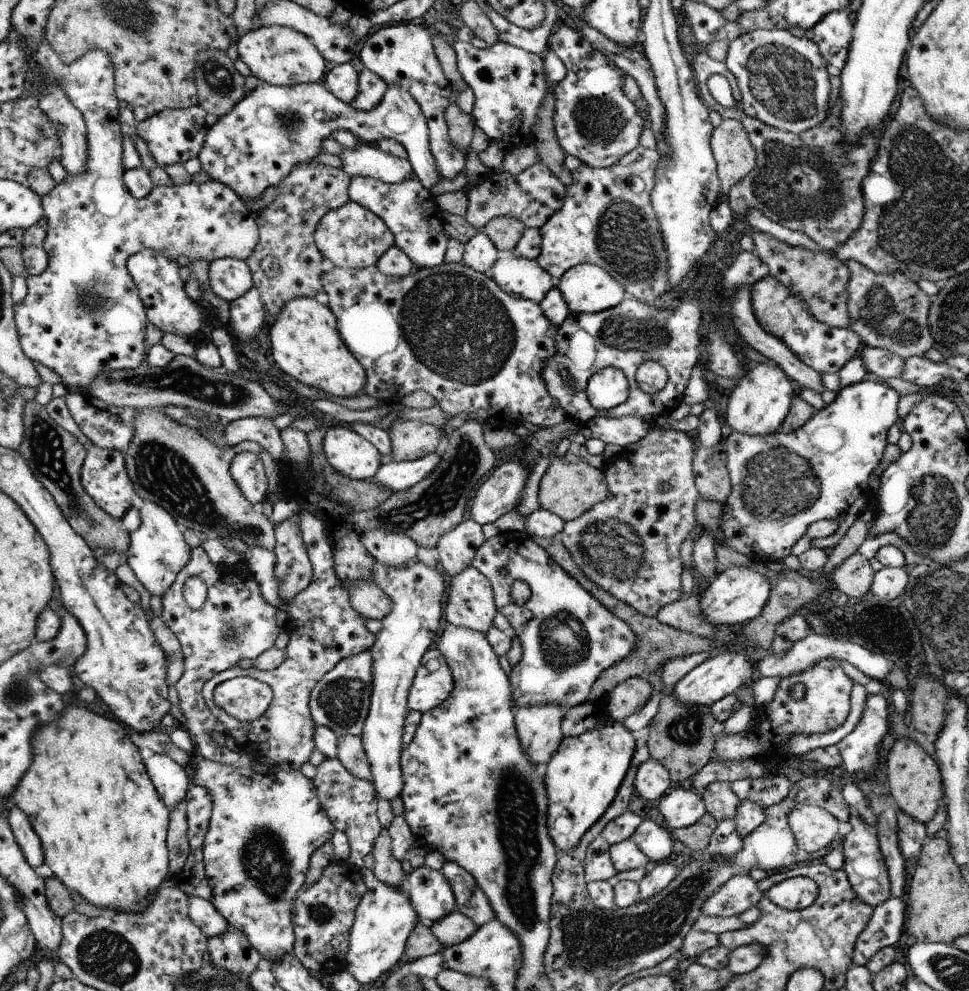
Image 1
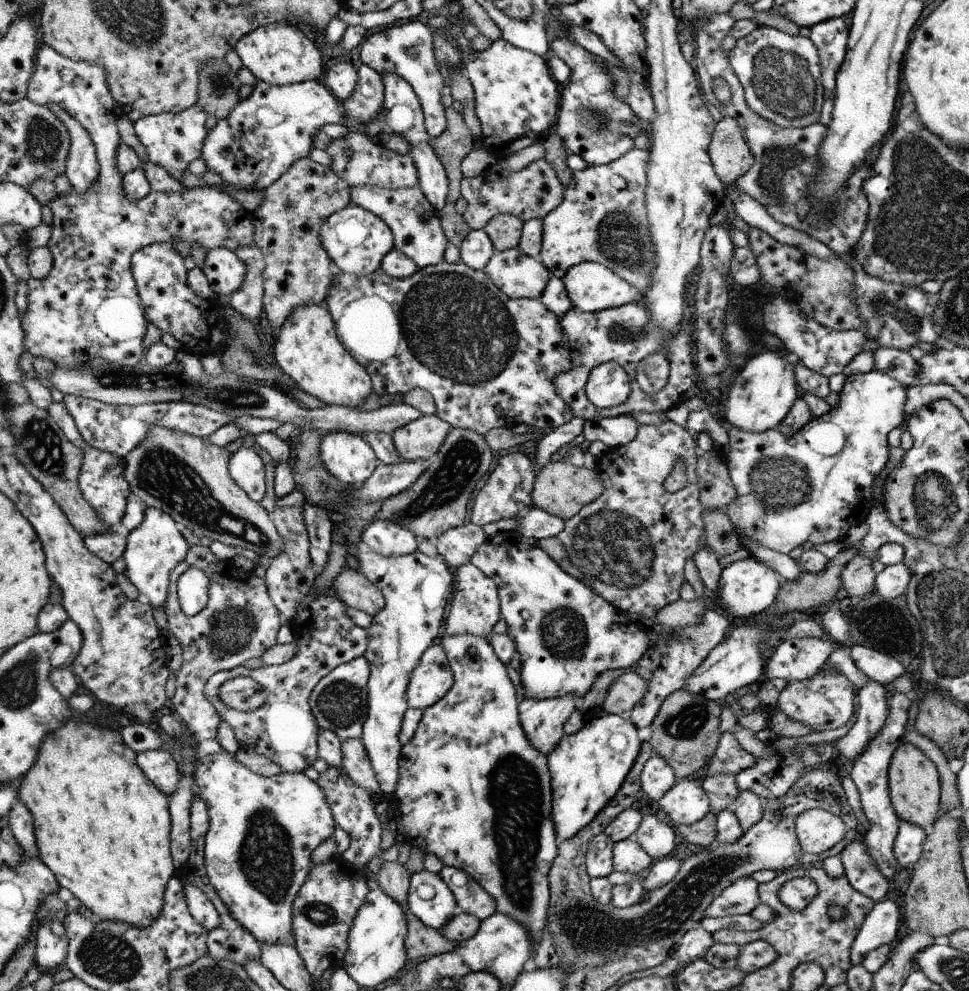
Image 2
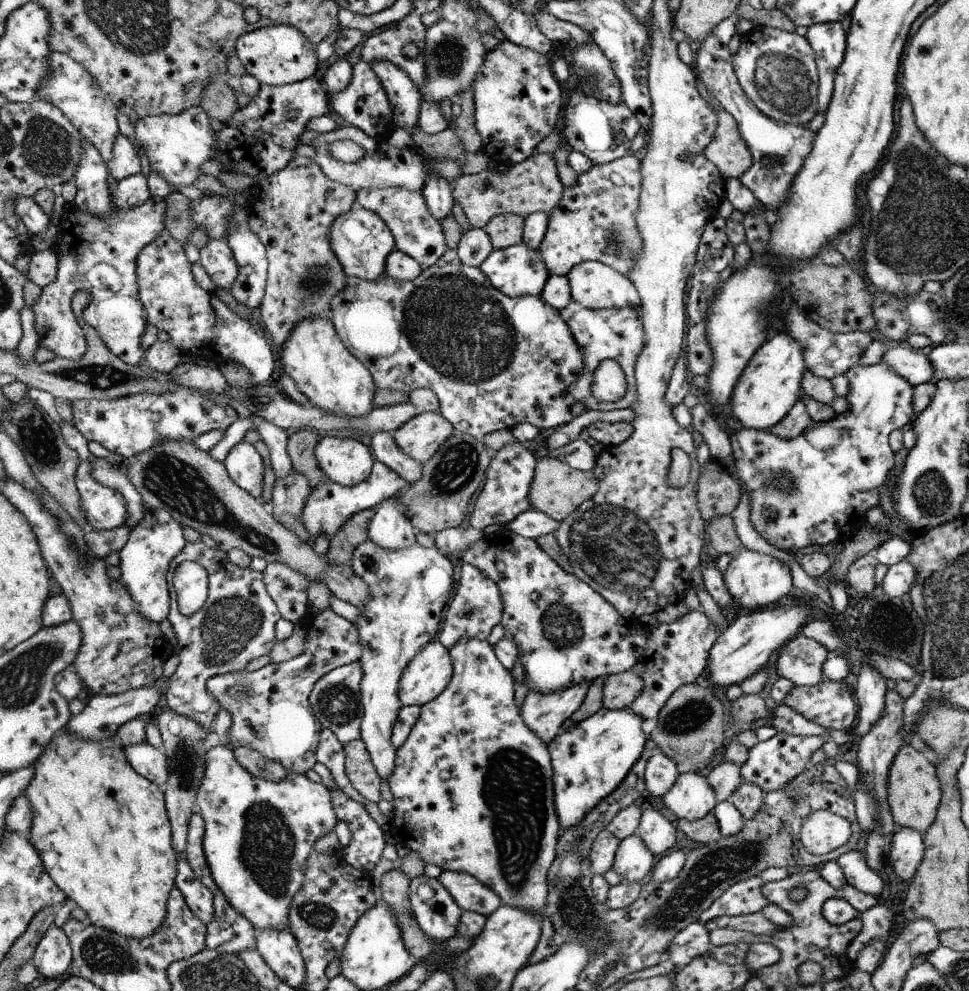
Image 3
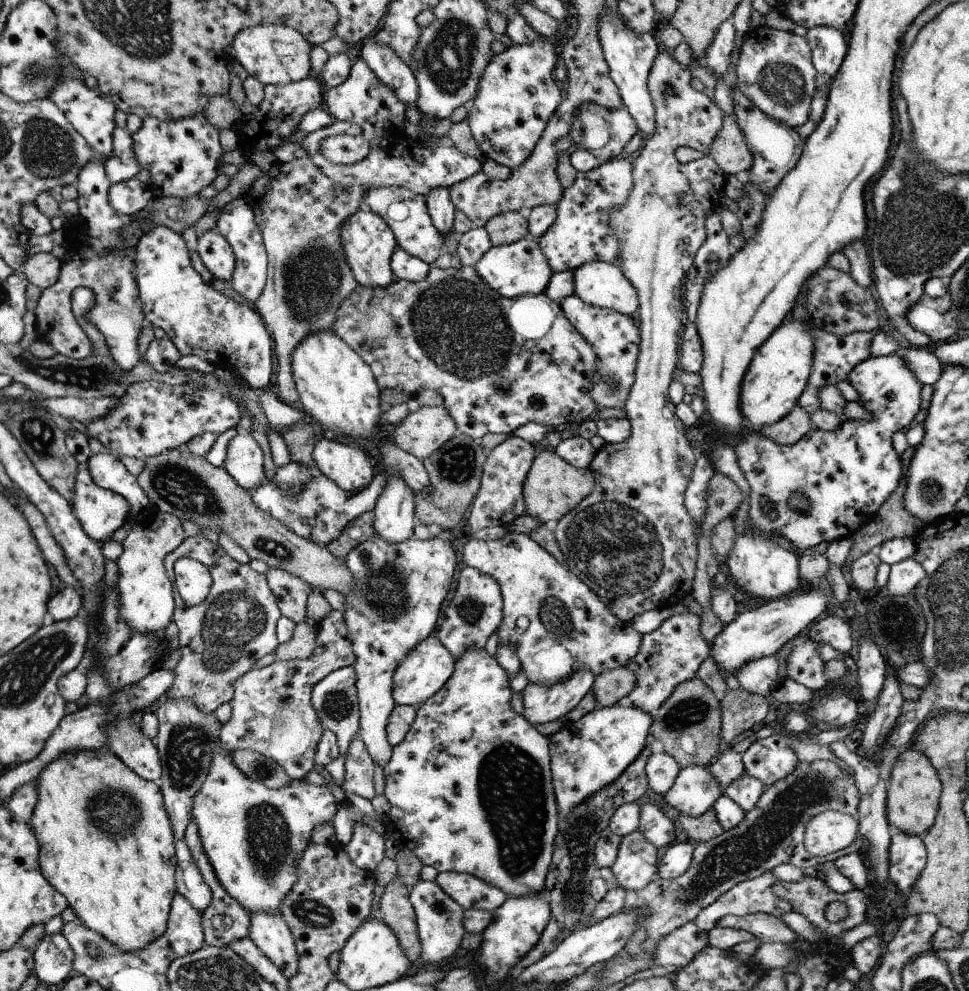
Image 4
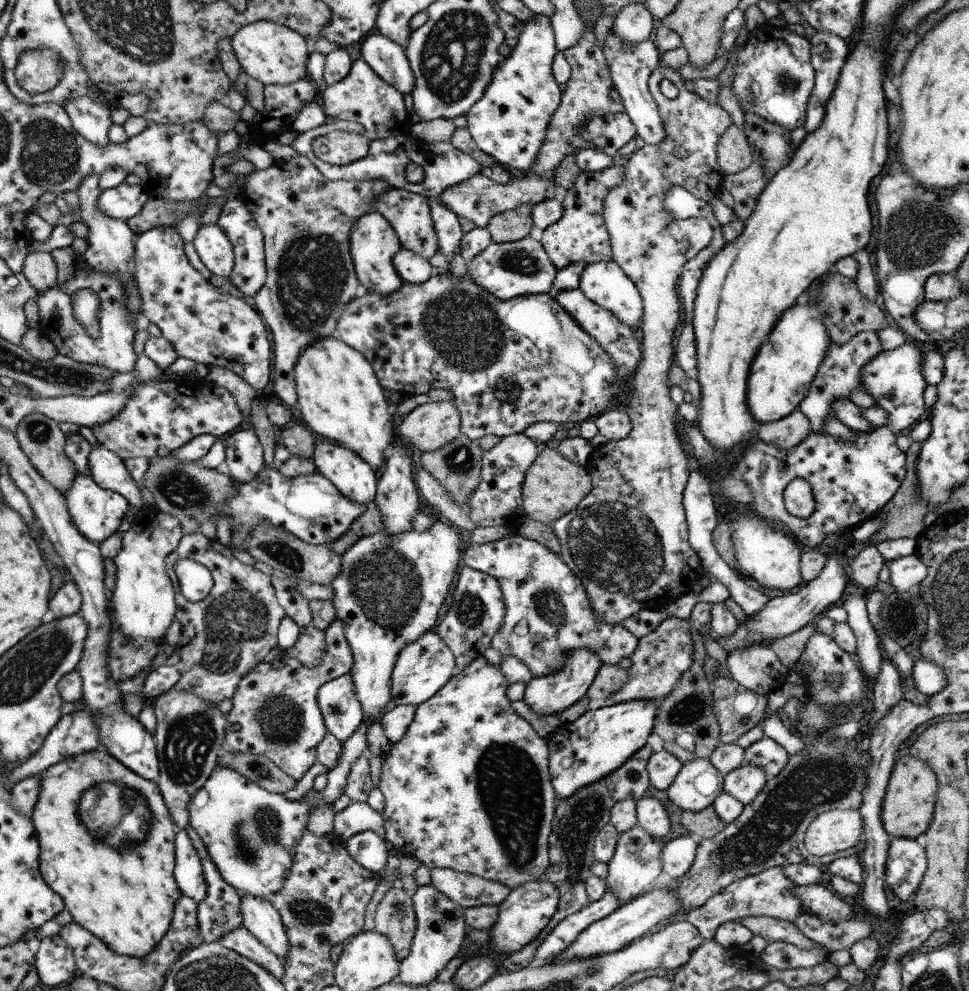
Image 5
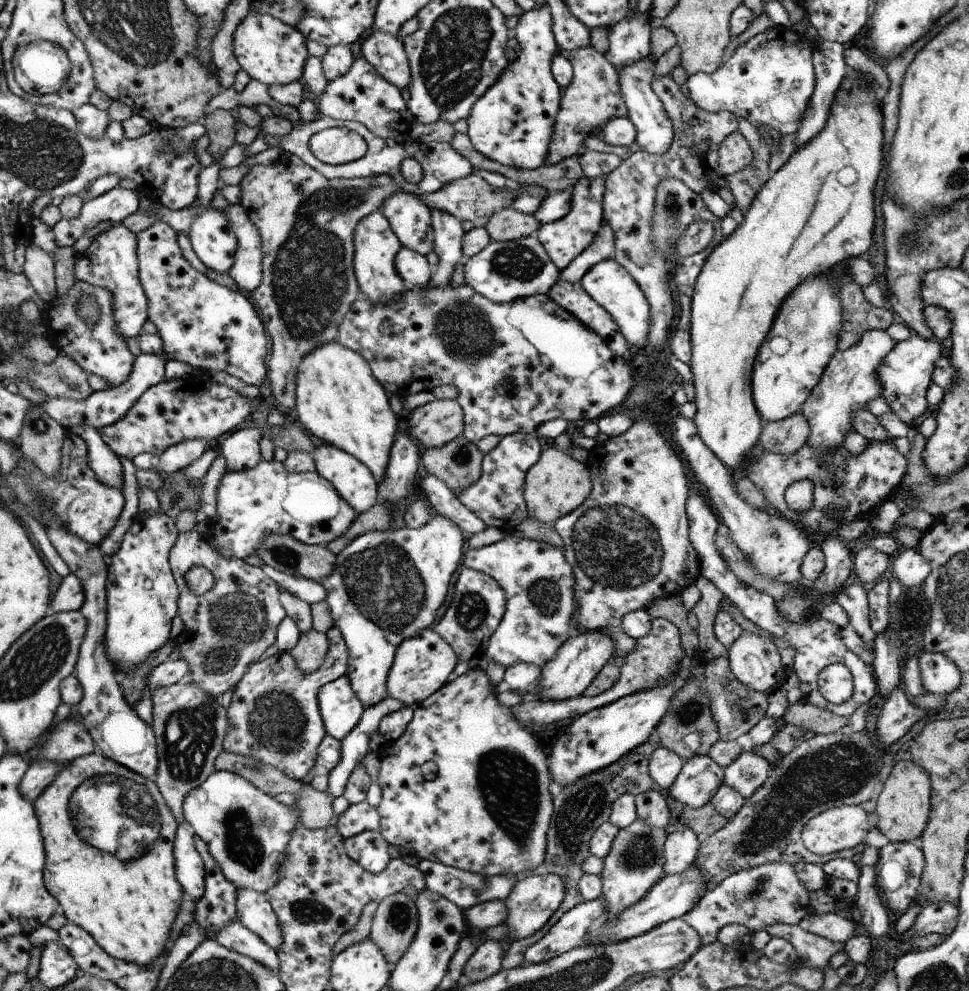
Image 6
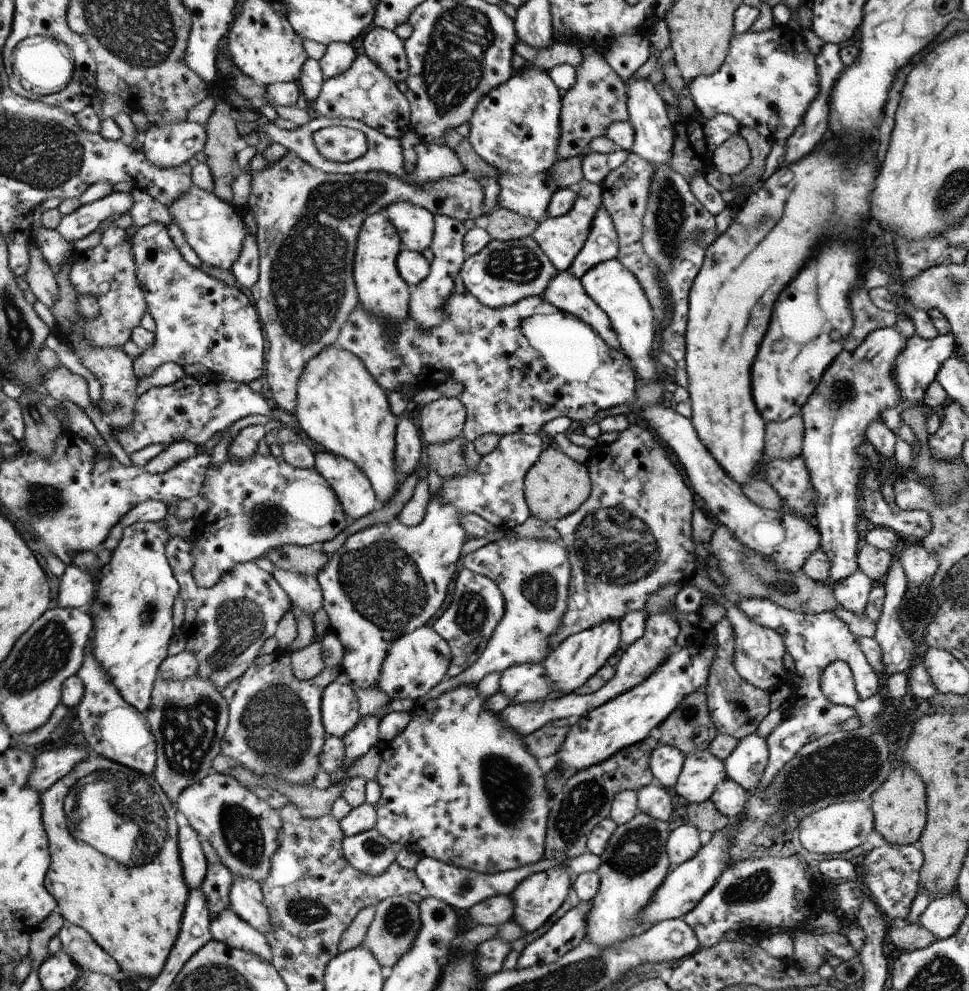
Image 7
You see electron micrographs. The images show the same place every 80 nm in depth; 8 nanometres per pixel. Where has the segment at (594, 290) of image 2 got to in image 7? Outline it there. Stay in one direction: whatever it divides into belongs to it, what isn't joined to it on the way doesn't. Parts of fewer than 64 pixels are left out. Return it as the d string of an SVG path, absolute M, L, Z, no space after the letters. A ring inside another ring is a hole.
M616 258L592 267L581 280L588 296L610 317L611 324L619 335L621 350L630 358L635 374L641 381L652 380L656 374L654 362L650 358L650 346L654 340L654 314L647 293L635 273Z

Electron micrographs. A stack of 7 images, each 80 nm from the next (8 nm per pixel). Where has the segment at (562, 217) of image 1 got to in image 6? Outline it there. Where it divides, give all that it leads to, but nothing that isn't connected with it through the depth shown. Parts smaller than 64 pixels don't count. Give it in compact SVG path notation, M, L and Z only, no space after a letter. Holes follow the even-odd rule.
M584 176L571 190L571 211L568 215L555 222L544 224L535 233L559 271L565 270L583 255L588 246L596 240L596 232L600 232L605 221L603 218L603 196L605 194L606 176L592 179Z

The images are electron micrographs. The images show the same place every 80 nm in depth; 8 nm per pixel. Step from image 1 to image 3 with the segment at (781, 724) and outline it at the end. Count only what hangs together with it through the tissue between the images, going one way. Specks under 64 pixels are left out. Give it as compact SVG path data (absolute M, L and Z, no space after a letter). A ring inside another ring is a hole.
M820 679L818 685L798 686L790 690L783 704L826 729L851 731L858 716L852 692L840 682Z

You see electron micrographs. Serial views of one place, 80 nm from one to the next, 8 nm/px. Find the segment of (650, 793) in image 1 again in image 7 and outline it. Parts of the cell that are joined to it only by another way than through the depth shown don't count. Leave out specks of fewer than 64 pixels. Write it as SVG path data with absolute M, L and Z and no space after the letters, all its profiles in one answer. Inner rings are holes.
M660 744L651 754L651 773L654 781L666 788L673 788L682 774L686 755L679 748Z

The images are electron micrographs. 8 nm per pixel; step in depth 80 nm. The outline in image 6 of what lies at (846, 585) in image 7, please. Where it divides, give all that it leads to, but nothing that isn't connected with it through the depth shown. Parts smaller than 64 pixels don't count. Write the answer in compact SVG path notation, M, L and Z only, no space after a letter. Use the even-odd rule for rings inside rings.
M856 580L852 584L848 584L848 588L842 588L842 592L836 596L835 602L838 602L848 614L850 627L856 630L856 634L868 644L870 650L873 650L876 634L870 628L868 588L862 580Z

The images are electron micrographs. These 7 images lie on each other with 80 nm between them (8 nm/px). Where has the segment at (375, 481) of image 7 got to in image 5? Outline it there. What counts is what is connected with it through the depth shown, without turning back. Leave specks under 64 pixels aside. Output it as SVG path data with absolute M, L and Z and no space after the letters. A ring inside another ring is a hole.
M333 336L308 347L295 367L295 389L298 390L297 408L302 415L303 424L326 441L335 442L358 453L375 472L384 462L384 450L392 442L392 432L394 432L392 414L388 412L388 402L382 390L383 386L378 384L378 380L374 366L362 353Z

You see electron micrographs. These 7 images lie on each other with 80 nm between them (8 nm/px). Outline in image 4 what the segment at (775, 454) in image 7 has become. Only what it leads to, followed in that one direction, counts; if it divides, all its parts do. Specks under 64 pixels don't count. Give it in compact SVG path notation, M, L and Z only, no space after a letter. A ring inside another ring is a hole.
M799 404L778 423L764 427L758 432L782 445L792 445L814 428L810 415Z

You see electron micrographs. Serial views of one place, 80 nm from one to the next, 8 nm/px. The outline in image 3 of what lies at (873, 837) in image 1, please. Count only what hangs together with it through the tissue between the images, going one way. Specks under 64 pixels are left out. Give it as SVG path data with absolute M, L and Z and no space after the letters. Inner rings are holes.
M848 850L837 860L840 870L844 874L847 884L861 892L876 897L884 890L884 882L876 872L866 866L864 854L858 850Z

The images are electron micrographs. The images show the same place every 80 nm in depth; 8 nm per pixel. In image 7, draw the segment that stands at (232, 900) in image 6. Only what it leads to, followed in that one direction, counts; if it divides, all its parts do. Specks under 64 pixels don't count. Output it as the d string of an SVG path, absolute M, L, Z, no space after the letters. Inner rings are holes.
M202 839L201 847L207 860L207 873L201 891L207 898L210 916L214 918L224 909L230 908L229 892L234 876L231 870L228 870L228 867L220 862L220 857L210 841Z

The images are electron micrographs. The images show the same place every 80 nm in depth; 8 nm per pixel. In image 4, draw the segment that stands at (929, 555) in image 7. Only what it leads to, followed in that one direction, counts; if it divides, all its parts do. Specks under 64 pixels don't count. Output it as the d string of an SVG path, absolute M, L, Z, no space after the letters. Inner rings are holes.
M912 557L891 567L890 578L885 587L894 596L913 593L916 586L926 577L923 567Z

